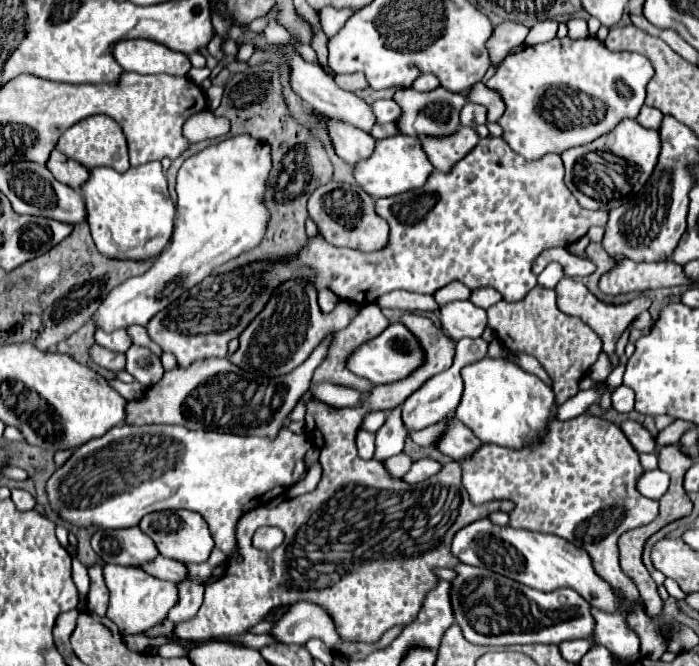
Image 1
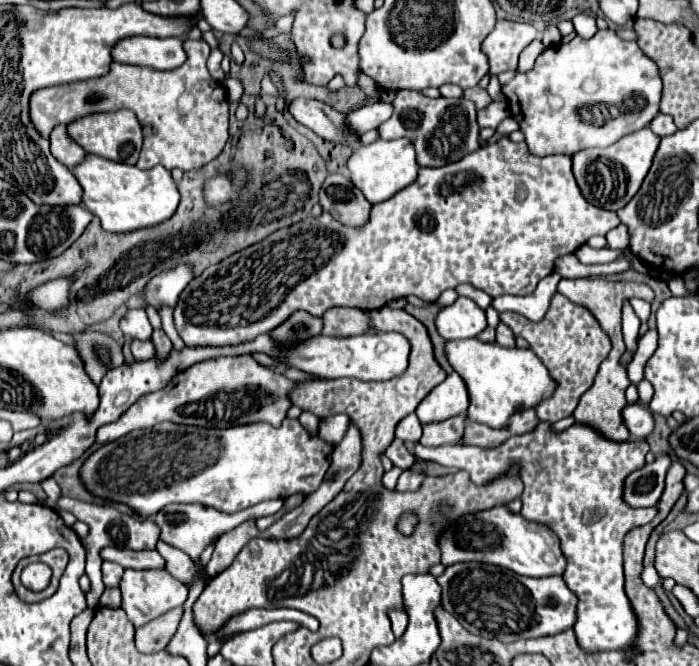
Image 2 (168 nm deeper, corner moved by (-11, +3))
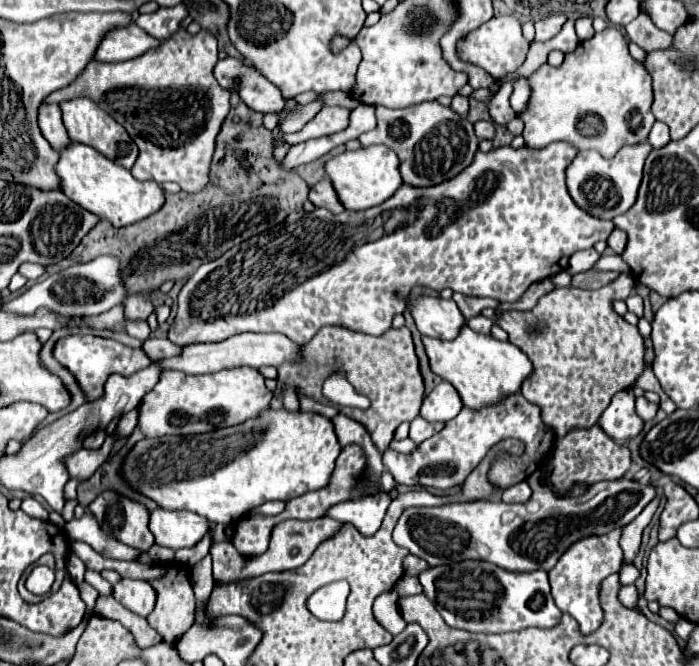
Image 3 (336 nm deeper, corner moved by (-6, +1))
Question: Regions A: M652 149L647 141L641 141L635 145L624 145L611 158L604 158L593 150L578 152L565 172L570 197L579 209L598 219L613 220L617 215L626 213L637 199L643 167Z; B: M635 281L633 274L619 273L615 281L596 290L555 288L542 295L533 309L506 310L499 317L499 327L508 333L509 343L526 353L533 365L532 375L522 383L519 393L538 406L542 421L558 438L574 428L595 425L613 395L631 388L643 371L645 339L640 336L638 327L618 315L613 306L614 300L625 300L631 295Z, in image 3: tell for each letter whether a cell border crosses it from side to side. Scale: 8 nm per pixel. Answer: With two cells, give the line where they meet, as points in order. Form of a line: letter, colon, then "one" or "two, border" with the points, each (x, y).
A: one
B: one

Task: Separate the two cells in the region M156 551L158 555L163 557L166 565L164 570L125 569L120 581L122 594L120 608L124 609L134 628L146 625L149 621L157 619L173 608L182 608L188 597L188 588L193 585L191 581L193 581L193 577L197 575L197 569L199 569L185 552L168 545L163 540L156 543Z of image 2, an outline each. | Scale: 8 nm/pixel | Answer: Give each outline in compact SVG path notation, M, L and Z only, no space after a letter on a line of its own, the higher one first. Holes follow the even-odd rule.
M163 540L156 543L158 555L163 557L165 568L170 575L183 582L185 586L191 587L193 577L197 575L199 567L193 564L191 558L185 552L168 545Z
M125 569L123 578L120 581L122 601L120 608L123 608L129 621L134 628L141 627L149 621L167 613L173 608L182 608L188 597L188 586L170 575L167 570L162 569Z

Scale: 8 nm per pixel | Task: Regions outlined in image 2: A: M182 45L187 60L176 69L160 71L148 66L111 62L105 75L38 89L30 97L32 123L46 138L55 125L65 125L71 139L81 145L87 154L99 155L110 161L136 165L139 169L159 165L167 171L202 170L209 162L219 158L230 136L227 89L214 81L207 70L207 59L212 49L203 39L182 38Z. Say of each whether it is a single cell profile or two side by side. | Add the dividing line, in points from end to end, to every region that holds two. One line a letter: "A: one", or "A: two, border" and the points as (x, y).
A: two, border (67, 126), (76, 118), (96, 111), (129, 109), (140, 124), (142, 136), (136, 164)

